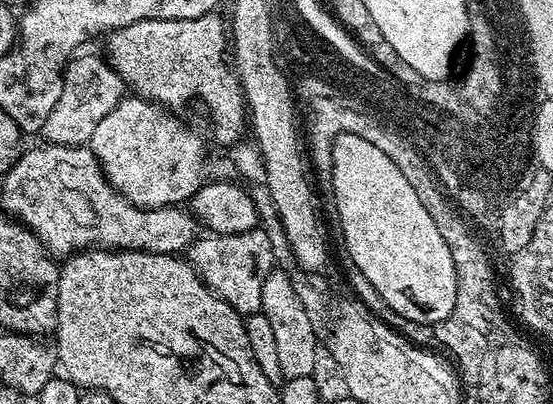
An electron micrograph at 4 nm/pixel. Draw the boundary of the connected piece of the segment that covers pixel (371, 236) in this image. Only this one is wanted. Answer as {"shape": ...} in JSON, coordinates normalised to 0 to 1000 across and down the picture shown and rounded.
{"shape":[[[617,329],[602,347],[602,366],[608,545],[624,584],[622,624],[711,770],[743,800],[787,809],[823,760],[826,683],[816,611],[794,582],[794,562],[750,483],[750,463],[678,354]]]}

